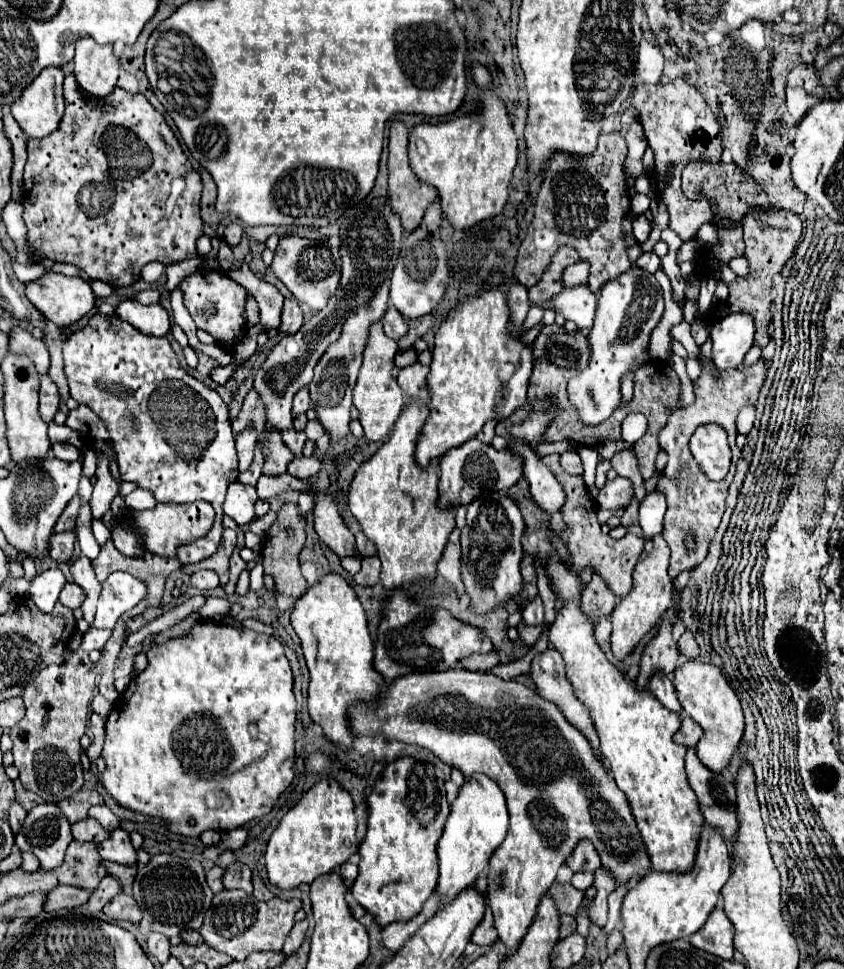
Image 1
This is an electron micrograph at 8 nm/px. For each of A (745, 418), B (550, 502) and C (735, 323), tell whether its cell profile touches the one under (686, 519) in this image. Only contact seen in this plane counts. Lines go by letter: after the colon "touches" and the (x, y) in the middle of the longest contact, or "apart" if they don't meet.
A: touches (739, 413)
B: apart
C: touches (727, 368)

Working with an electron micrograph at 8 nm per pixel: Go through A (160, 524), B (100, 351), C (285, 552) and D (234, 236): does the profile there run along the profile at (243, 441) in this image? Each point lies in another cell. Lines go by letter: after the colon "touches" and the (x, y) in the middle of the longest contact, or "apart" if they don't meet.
A: apart
B: touches (236, 454)
C: apart
D: apart

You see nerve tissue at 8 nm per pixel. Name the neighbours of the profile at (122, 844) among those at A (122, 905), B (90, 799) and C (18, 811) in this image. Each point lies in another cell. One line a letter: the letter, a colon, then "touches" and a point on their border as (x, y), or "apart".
A: apart
B: apart
C: apart

